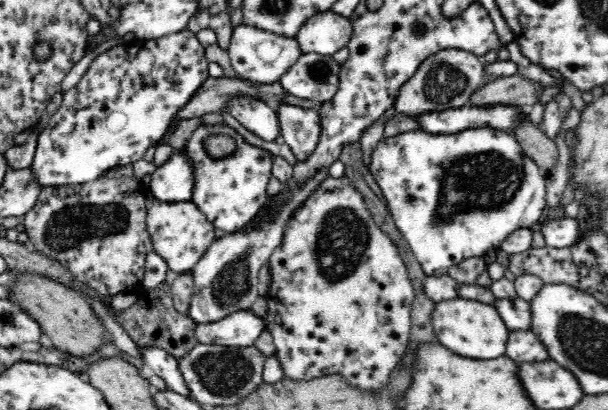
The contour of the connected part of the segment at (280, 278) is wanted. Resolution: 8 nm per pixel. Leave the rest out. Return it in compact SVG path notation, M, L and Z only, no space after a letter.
M330 175L325 177L313 189L313 193L293 211L293 215L290 215L287 223L285 223L281 245L273 250L273 255L271 255L268 264L272 282L266 296L274 296L281 303L283 311L267 312L264 321L266 321L266 330L273 336L276 356L282 365L284 377L288 377L293 381L309 381L331 374L341 374L341 376L345 377L345 380L349 380L349 383L357 385L361 389L380 390L387 383L393 369L403 359L402 355L408 349L408 335L412 328L413 280L409 277L408 267L405 267L399 250L395 247L391 238L384 231L381 231L376 223L373 223L372 215L365 207L361 194L352 186L350 179L346 175L340 178L333 178Z

